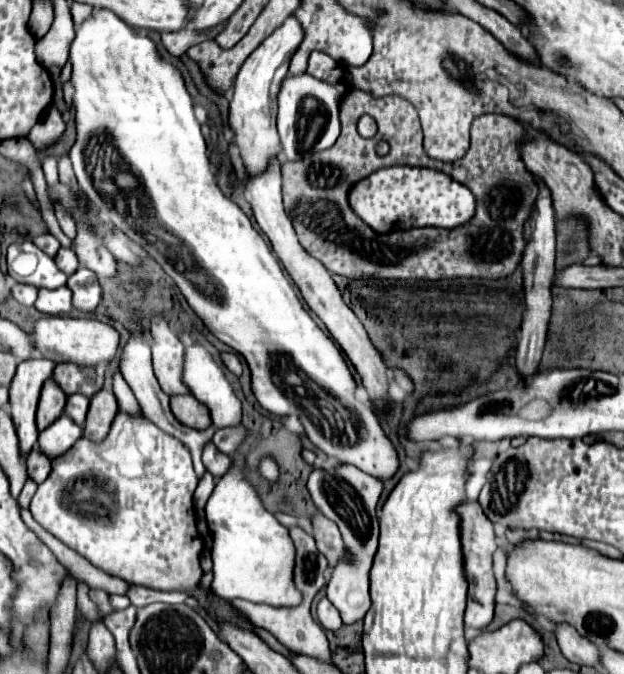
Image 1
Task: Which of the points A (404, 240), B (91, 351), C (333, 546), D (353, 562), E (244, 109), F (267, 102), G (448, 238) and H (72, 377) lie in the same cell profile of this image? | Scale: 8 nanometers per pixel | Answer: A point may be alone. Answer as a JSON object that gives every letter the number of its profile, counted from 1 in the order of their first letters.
{"A":1,"B":2,"C":3,"D":4,"E":5,"F":5,"G":1,"H":6}

